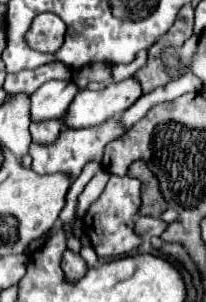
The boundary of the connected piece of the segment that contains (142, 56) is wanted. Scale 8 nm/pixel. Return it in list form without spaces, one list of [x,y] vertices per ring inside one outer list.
[[[140,51],[132,63],[128,63],[128,65],[114,65],[114,69],[112,69],[112,79],[110,79],[110,81],[112,81],[112,83],[118,83],[118,81],[124,81],[124,79],[130,79],[140,67],[144,67],[146,61],[148,61],[146,51]]]

